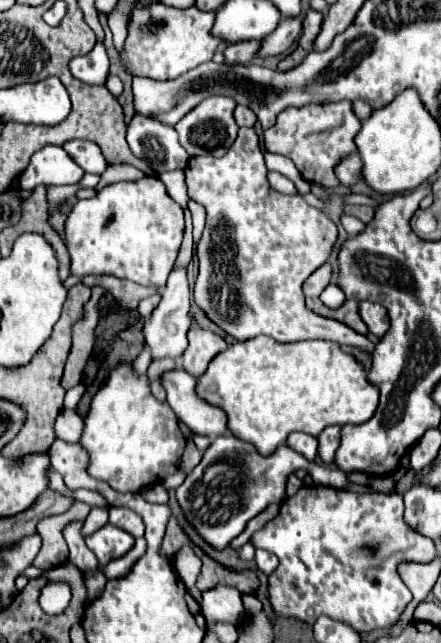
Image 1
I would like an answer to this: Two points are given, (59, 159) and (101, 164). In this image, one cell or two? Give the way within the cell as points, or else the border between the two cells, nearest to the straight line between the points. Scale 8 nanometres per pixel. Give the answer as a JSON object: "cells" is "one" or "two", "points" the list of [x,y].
{"cells":"two","points":[[62,145],[62,149],[65,149],[69,156],[86,173]]}

